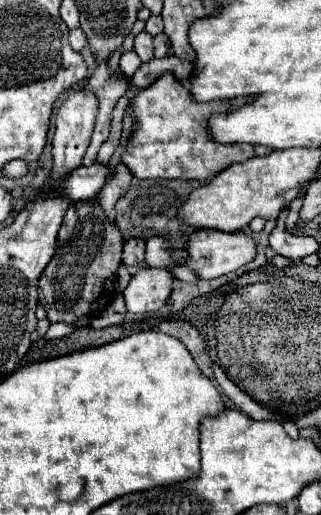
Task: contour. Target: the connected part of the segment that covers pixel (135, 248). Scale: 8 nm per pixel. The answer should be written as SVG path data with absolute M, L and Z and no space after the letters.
M128 239L128 241L124 243L122 263L124 263L124 265L144 263L144 249L146 249L146 241L144 241L144 239Z

